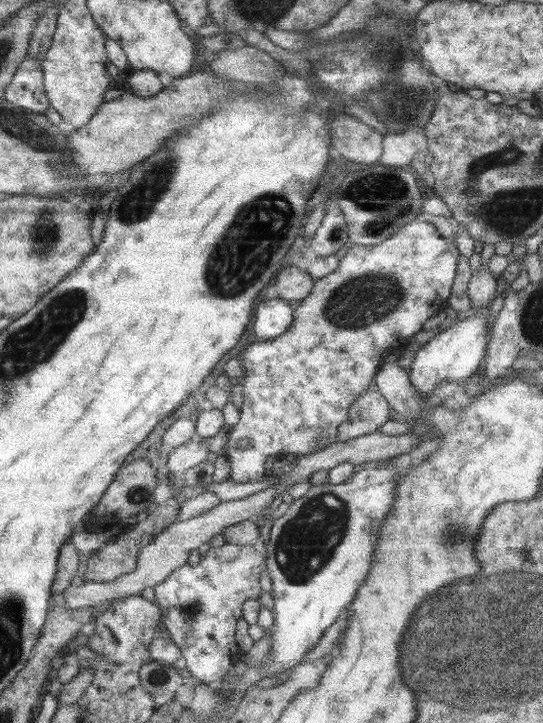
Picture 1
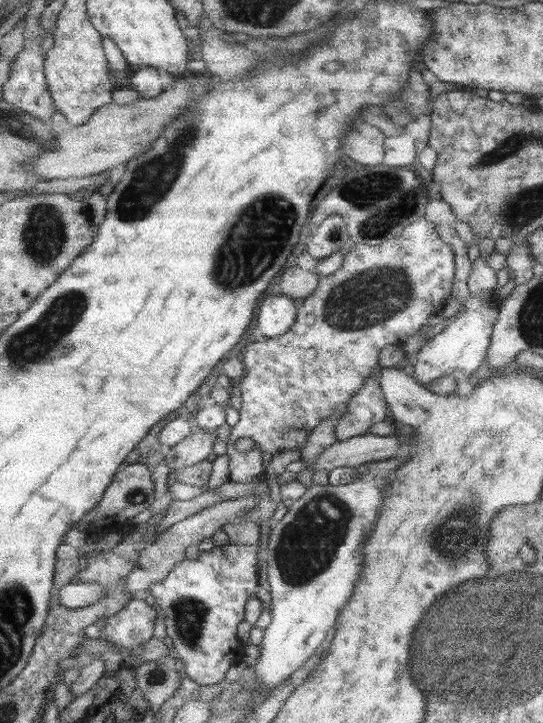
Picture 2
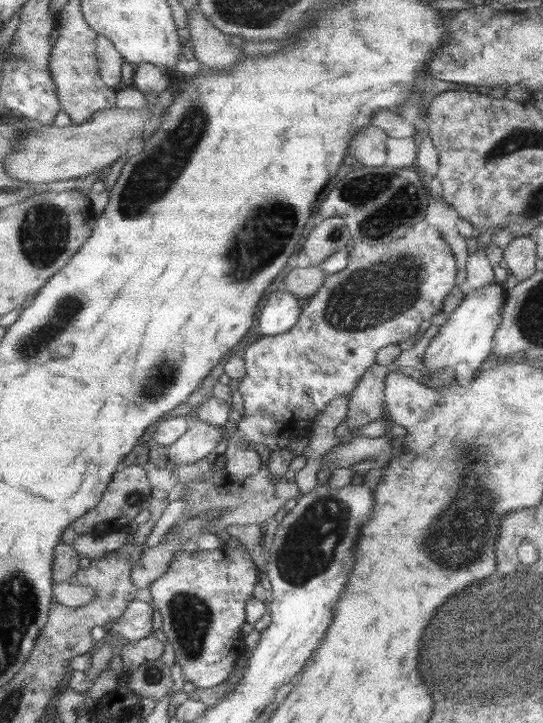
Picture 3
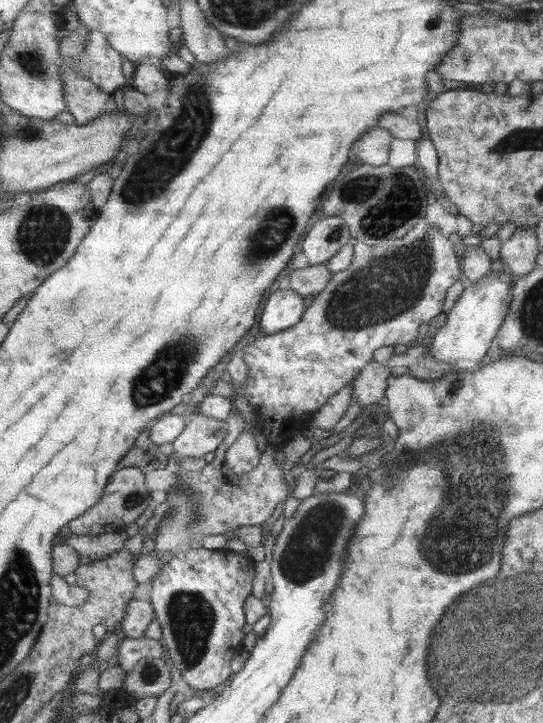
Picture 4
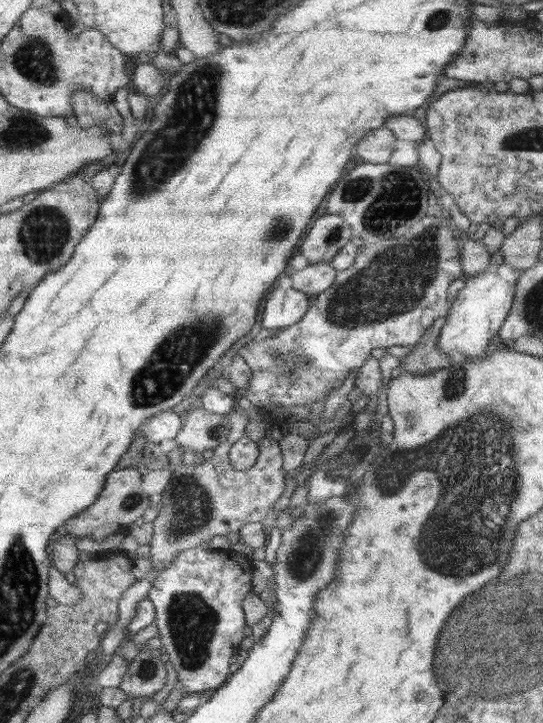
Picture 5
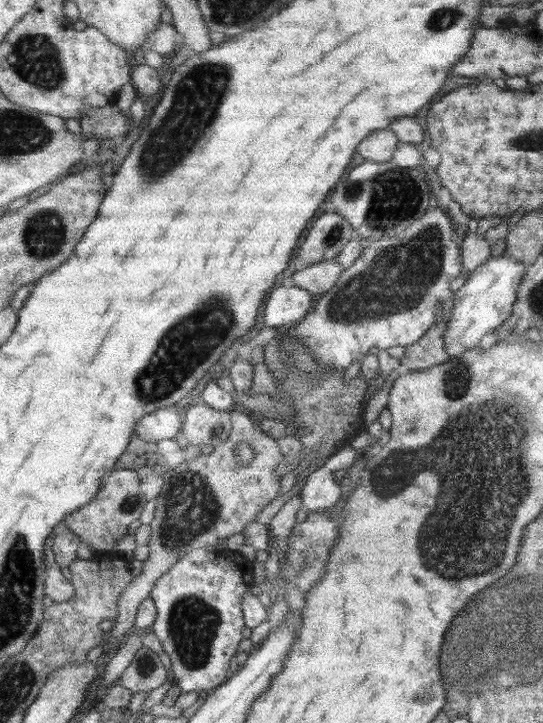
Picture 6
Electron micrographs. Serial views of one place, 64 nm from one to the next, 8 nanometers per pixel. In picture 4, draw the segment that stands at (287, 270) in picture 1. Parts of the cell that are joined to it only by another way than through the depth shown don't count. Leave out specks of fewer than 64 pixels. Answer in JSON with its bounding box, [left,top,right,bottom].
[290,265,331,300]

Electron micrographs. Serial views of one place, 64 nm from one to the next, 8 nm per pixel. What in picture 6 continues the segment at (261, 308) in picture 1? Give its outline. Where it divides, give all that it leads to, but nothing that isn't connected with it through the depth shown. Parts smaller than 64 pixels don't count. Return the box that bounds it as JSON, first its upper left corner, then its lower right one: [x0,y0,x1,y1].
[264,286,317,328]

